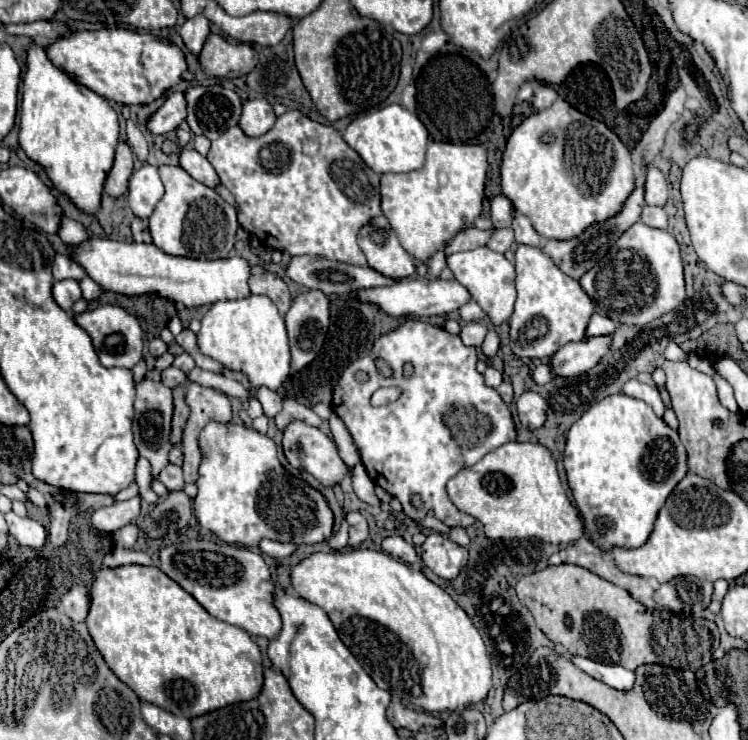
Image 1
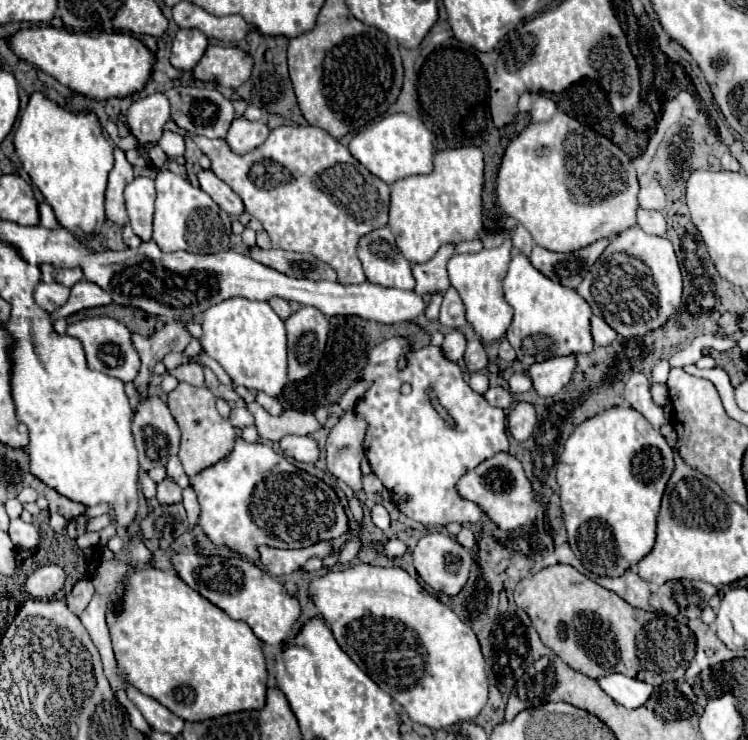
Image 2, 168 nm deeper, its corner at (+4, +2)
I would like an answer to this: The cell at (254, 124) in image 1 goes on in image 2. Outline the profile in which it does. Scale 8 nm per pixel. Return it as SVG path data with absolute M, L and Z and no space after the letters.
M242 117L234 119L230 125L230 131L226 135L228 147L236 155L244 155L256 147L260 147L268 137L268 127L260 121L246 121Z

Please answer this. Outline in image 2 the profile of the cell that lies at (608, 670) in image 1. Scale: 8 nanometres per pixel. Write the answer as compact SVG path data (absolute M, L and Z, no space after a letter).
M614 673L604 679L598 679L598 685L620 705L626 709L638 709L642 707L654 693L654 687L648 683L642 683L638 679L630 679L626 675Z

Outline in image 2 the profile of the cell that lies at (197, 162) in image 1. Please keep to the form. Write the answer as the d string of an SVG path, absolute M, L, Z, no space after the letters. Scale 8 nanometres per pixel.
M200 171L198 173L202 189L230 215L230 217L240 217L244 213L244 203L242 199L222 181L218 179L212 171Z

